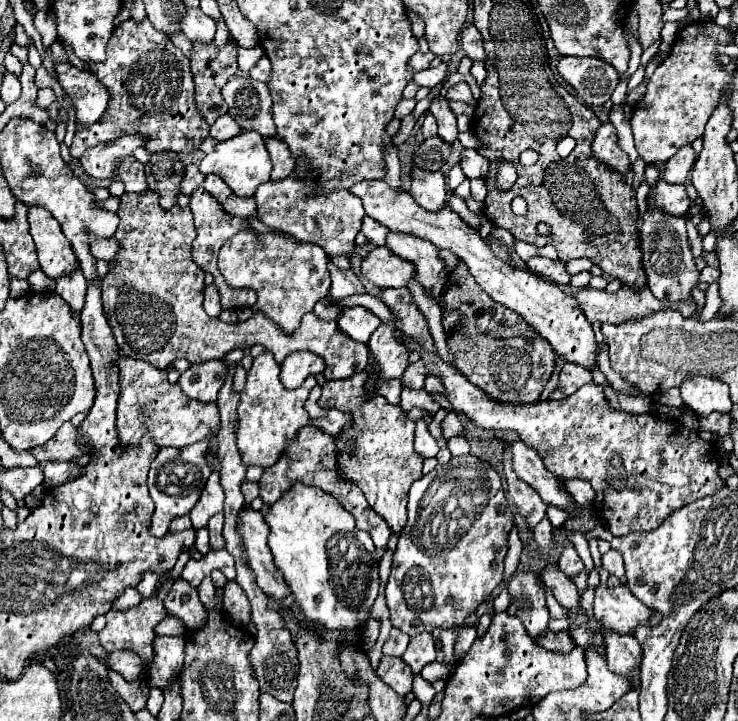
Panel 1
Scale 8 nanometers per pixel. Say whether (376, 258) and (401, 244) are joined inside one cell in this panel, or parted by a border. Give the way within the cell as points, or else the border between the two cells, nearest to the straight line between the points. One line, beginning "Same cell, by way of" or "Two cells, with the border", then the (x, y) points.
Two cells, with the border (386, 246), (393, 253), (395, 253), (396, 256), (401, 257), (401, 259), (404, 259), (405, 261), (410, 261), (414, 265), (414, 280)

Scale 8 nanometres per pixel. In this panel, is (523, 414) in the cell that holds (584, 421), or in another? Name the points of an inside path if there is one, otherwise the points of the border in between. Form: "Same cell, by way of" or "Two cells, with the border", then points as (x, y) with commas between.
Same cell, by way of (587, 415), (570, 420), (539, 422)

